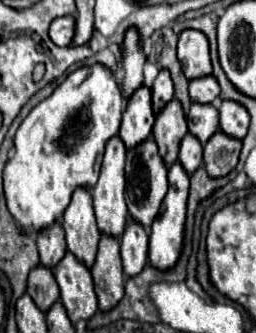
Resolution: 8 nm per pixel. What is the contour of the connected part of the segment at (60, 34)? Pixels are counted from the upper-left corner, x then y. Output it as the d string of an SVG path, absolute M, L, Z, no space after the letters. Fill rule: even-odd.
M62 16L56 18L50 26L50 40L56 46L70 46L72 38L74 38L74 30L76 30L76 20L74 16Z

